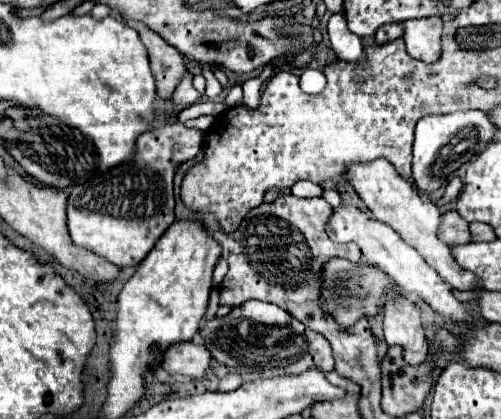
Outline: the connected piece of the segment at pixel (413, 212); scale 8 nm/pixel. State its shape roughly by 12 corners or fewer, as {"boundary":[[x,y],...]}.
{"boundary":[[386,159],[348,183],[378,221],[460,291],[478,287],[436,235],[438,207]]}

